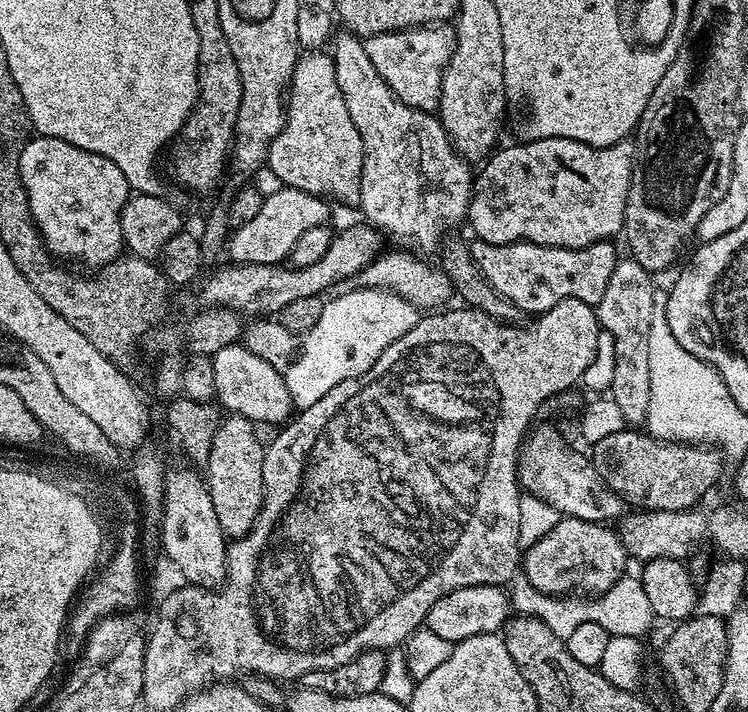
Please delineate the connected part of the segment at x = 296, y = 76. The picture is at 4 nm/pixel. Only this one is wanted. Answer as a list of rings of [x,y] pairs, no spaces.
[[[320,50],[301,55],[296,61],[296,69],[292,72],[292,81],[288,84],[284,128],[268,147],[267,171],[272,171],[285,188],[297,188],[315,196],[331,198],[333,201],[336,199],[340,204],[356,206],[360,203],[363,161],[362,138],[354,126],[354,121],[350,119],[350,110],[346,110],[342,90],[338,90],[338,74],[334,74],[331,55]]]

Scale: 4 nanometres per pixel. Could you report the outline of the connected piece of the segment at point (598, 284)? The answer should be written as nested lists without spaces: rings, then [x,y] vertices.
[[[473,239],[471,241],[471,254],[478,270],[485,276],[486,282],[502,298],[506,298],[521,313],[532,312],[539,314],[563,305],[565,301],[581,300],[586,306],[599,304],[606,292],[610,276],[618,261],[615,243],[601,242],[591,244],[585,248],[547,248],[545,244],[530,244],[521,242],[518,244],[491,244]]]

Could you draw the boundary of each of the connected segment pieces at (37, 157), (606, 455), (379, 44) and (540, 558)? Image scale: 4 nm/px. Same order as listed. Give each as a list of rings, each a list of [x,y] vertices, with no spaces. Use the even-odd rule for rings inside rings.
[[[36,134],[24,145],[20,155],[20,177],[28,192],[32,220],[53,256],[64,262],[81,260],[86,267],[100,270],[107,269],[109,264],[121,259],[125,247],[120,215],[124,203],[128,201],[130,189],[122,170],[110,162],[110,158],[102,158],[102,154],[90,154],[90,150],[82,150],[78,146],[70,146],[70,142],[62,142],[62,138]]]
[[[623,430],[610,434],[609,437],[602,438],[590,448],[592,452],[590,464],[596,469],[601,485],[614,490],[614,494],[624,499],[625,505],[636,510],[686,511],[699,503],[702,494],[721,483],[719,480],[722,456],[715,447],[702,444],[677,444],[658,440],[651,434],[641,432],[640,430]]]
[[[451,23],[369,36],[364,40],[364,49],[374,62],[374,70],[402,103],[423,112],[439,109],[442,78],[456,49],[456,29]]]
[[[561,517],[561,520],[522,556],[522,574],[537,593],[603,594],[625,573],[628,555],[619,533],[607,525],[589,520]]]

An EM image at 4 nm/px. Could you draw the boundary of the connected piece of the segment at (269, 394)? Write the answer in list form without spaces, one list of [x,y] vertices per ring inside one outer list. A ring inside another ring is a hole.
[[[237,342],[229,348],[218,350],[211,357],[211,362],[216,387],[215,399],[220,400],[221,409],[229,408],[229,413],[245,416],[257,425],[279,425],[293,415],[294,405],[281,369],[270,366],[270,362],[262,362],[258,354],[250,354],[250,350],[243,343]]]

